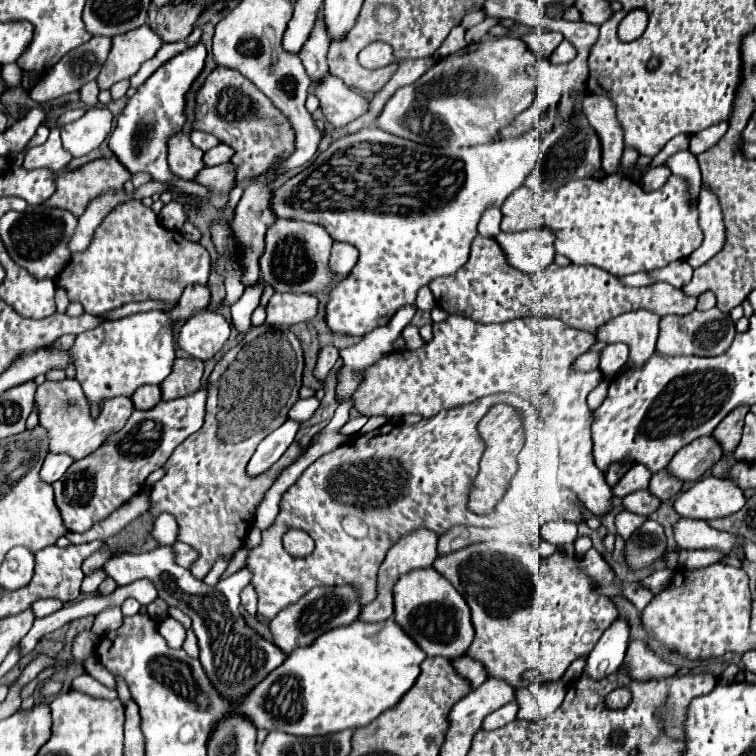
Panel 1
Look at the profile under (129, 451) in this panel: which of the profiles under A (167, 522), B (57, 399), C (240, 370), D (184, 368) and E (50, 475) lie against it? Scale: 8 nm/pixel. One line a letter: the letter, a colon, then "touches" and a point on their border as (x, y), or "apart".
A: apart
B: touches (107, 439)
C: touches (179, 445)
D: touches (181, 396)
E: touches (65, 473)

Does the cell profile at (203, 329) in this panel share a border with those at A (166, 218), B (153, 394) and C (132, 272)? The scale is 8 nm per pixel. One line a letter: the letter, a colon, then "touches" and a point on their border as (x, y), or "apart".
A: apart
B: apart
C: apart

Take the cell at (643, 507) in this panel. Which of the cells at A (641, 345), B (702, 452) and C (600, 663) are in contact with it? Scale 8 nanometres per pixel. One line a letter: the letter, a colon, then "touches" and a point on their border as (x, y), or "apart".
A: apart
B: apart
C: apart

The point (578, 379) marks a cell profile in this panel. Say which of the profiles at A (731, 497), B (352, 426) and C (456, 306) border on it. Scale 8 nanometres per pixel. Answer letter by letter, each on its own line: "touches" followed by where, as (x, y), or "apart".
A: apart
B: touches (361, 415)
C: touches (523, 317)

